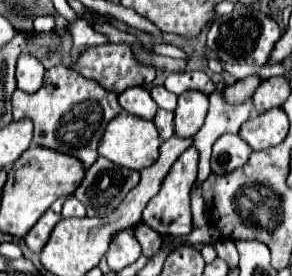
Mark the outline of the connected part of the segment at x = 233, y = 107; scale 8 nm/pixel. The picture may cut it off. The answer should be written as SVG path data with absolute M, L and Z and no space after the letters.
M222 92L209 96L209 110L202 130L194 136L194 148L200 152L200 170L198 170L198 184L206 180L210 170L210 154L212 142L216 142L226 132L238 132L240 126L252 116L254 105L252 100L242 104L228 104Z

